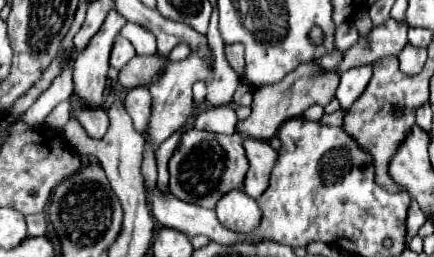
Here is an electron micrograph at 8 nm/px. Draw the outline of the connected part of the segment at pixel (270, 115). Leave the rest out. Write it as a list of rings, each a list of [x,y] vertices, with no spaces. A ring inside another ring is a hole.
[[[301,64],[297,70],[287,74],[281,82],[277,82],[273,86],[261,86],[261,88],[255,90],[253,104],[251,104],[251,116],[243,122],[237,122],[237,132],[245,134],[245,136],[251,136],[251,138],[269,140],[277,134],[279,126],[285,120],[301,116],[305,108],[309,108],[313,104],[327,106],[329,100],[333,100],[333,96],[335,96],[337,82],[339,82],[337,72],[325,70],[319,64]]]

